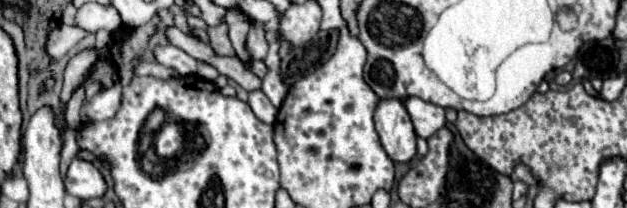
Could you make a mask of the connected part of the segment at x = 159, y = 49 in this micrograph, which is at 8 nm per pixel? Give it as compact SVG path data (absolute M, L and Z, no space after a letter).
M157 45L153 55L157 63L175 69L179 75L193 75L197 71L197 61L173 45Z

